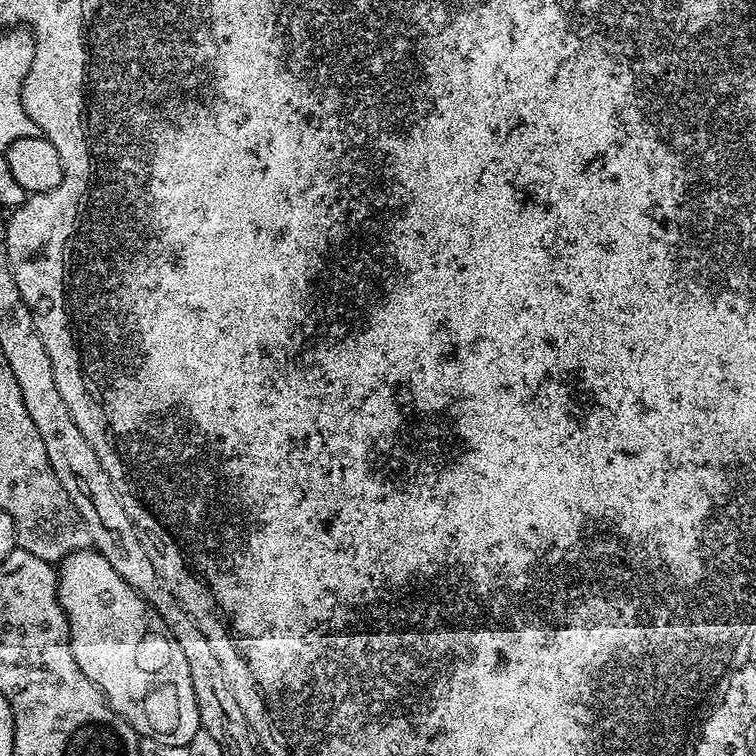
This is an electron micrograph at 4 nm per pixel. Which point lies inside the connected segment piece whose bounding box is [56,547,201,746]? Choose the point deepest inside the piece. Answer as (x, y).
(120, 642)

